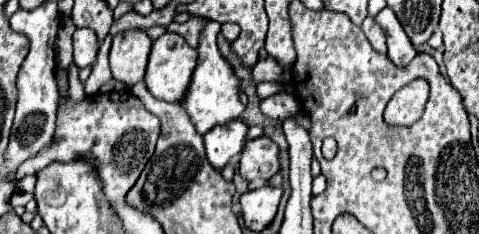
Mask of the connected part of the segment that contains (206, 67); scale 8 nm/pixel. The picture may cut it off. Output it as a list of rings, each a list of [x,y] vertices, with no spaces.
[[[209,21],[207,27],[201,33],[201,43],[199,43],[199,61],[197,61],[197,69],[193,73],[193,85],[191,91],[187,95],[187,109],[189,109],[189,117],[197,129],[197,133],[205,135],[209,129],[213,129],[215,125],[225,125],[233,119],[237,119],[241,115],[241,83],[237,79],[237,75],[233,73],[233,67],[229,65],[229,61],[221,55],[219,47],[217,47],[217,33],[219,33],[219,23]]]

